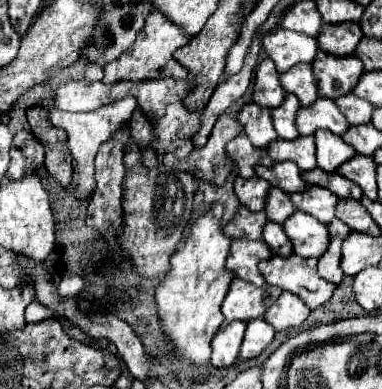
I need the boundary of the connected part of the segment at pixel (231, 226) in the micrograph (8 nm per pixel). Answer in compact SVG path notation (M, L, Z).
M241 206L239 212L235 214L235 218L225 226L225 234L231 238L259 240L265 224L267 224L265 212L251 212L249 208Z

